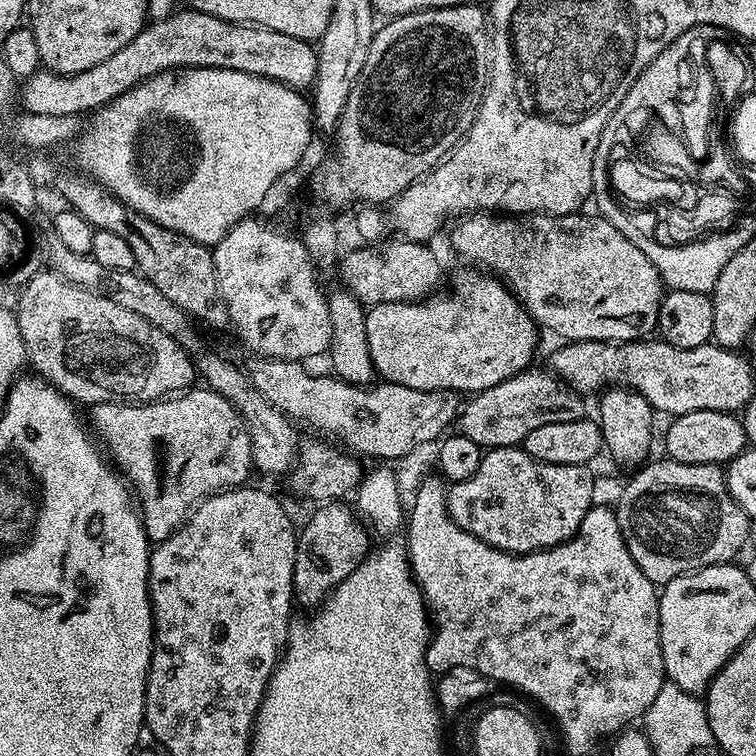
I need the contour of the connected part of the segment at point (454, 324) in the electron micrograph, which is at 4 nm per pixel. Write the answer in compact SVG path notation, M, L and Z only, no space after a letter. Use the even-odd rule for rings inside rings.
M468 270L472 272L460 272L452 280L452 289L448 296L433 294L427 300L413 300L411 302L401 302L399 304L374 304L366 312L366 342L370 342L370 358L374 362L377 373L387 383L410 386L414 390L450 390L457 394L475 394L482 390L490 390L490 386L498 386L498 382L506 382L514 378L519 372L525 371L532 360L532 355L536 352L536 331L538 325L523 304L512 294L511 288L503 280L483 271Z

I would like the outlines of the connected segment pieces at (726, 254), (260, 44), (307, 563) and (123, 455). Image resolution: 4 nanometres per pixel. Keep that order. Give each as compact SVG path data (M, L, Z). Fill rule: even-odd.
M627 207L616 212L616 216L612 216L611 220L616 220L618 230L622 230L626 238L630 238L630 242L634 242L634 246L638 246L638 250L642 250L642 254L646 254L650 262L654 262L654 266L660 271L660 279L669 289L677 288L695 292L711 293L712 288L718 282L718 274L722 274L722 266L726 266L726 262L730 262L730 258L734 258L734 254L738 254L738 250L742 250L742 246L746 246L746 242L750 242L750 238L754 235L750 226L746 226L737 233L719 236L713 240L707 239L703 244L694 244L692 248L682 250L674 246L661 248L651 241L643 227L638 226Z
M183 10L184 12L173 11L165 20L152 20L145 28L143 28L137 36L126 46L122 46L122 50L118 50L118 54L110 54L110 58L106 58L106 62L98 62L98 66L90 66L90 70L82 70L82 74L74 74L73 76L63 76L57 72L49 72L41 70L27 77L22 84L22 92L24 88L24 112L33 112L34 114L42 114L43 116L66 116L76 115L83 117L84 112L87 114L95 113L96 109L109 104L111 100L121 95L121 93L133 87L135 84L140 84L143 80L149 80L151 76L156 76L159 72L170 72L181 68L225 68L226 70L234 70L235 72L245 72L246 74L254 74L255 76L265 76L271 80L276 80L280 84L286 84L290 88L297 90L308 90L315 85L316 71L318 70L319 55L317 49L313 47L309 41L299 40L290 34L282 34L278 30L270 30L264 28L261 24L235 24L229 20L218 18L214 14L206 14L195 10Z
M324 502L308 521L299 529L296 537L296 557L292 575L292 591L297 605L315 610L344 579L369 555L370 532L361 517L344 502Z
M193 386L165 399L152 400L148 404L93 404L90 412L91 431L102 441L107 455L126 477L131 491L138 497L138 511L149 541L164 540L188 519L192 509L207 496L247 485L248 475L253 475L252 446L244 420L234 410L234 406L230 406L230 402L222 398L222 394L211 392L207 386Z

